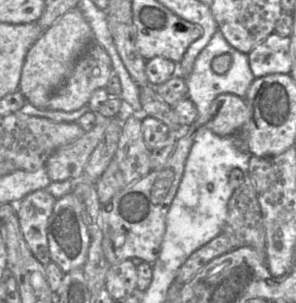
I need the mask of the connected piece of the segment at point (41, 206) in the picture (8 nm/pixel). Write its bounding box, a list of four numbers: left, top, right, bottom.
[16,189,56,266]

